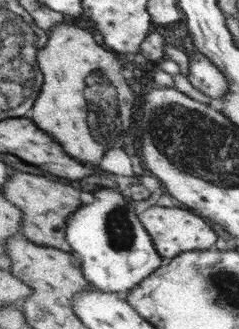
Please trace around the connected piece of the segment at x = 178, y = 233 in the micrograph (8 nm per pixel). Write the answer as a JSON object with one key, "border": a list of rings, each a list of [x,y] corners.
{"border":[[[147,207],[138,215],[144,229],[152,238],[154,249],[161,258],[173,259],[180,253],[194,251],[210,251],[215,249],[216,233],[206,225],[200,217],[184,211],[184,209],[170,209],[170,207]]]}

